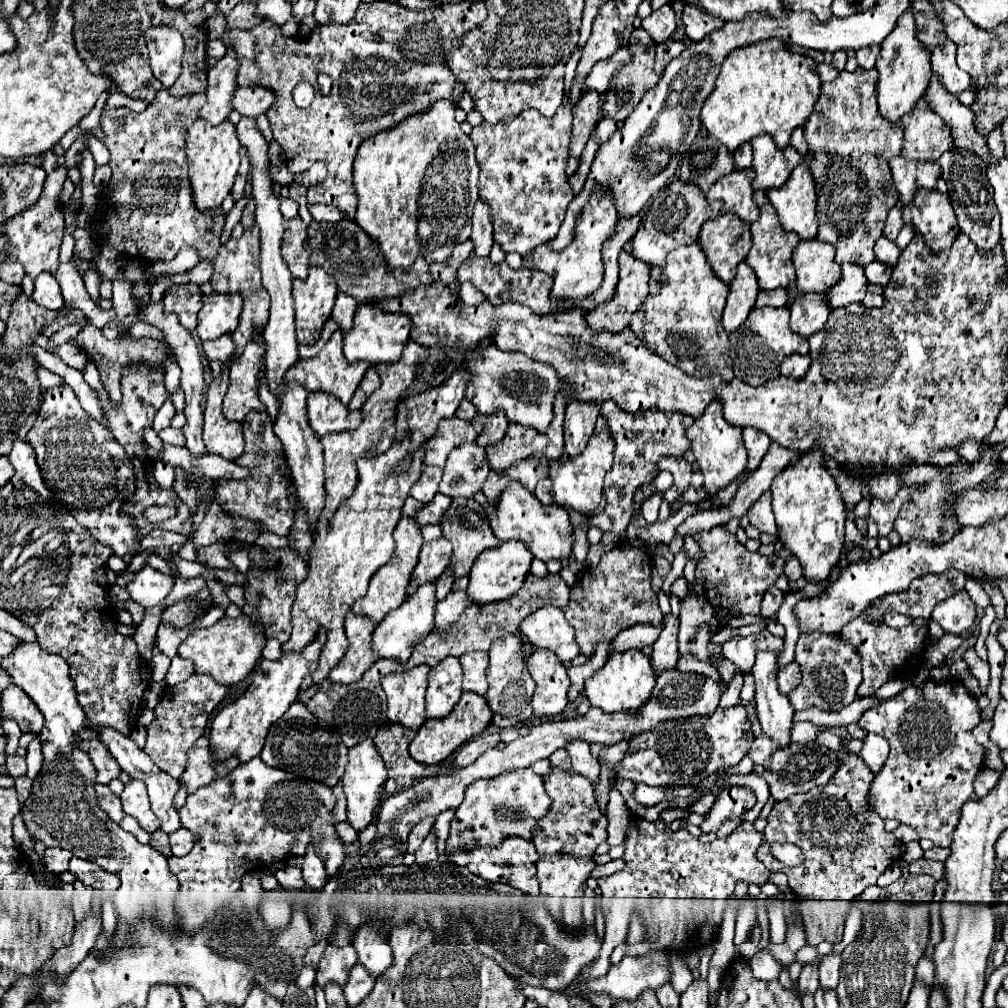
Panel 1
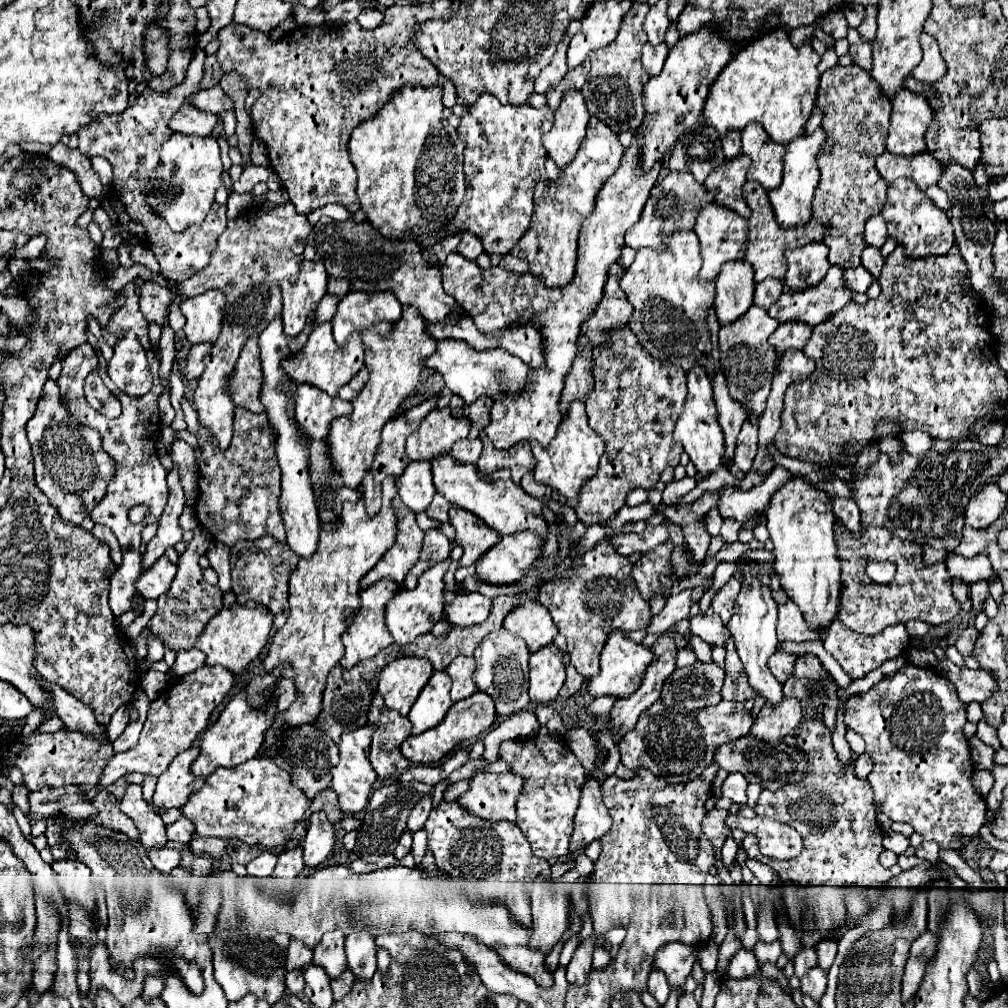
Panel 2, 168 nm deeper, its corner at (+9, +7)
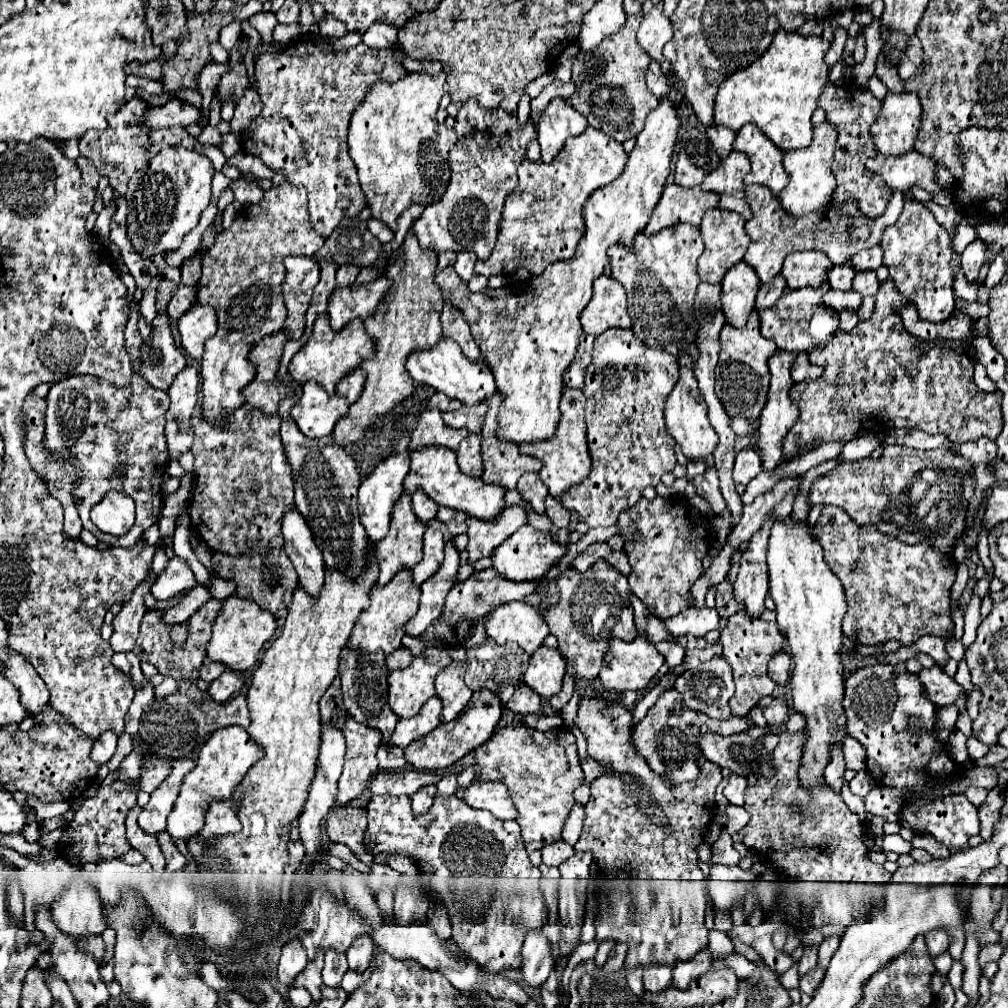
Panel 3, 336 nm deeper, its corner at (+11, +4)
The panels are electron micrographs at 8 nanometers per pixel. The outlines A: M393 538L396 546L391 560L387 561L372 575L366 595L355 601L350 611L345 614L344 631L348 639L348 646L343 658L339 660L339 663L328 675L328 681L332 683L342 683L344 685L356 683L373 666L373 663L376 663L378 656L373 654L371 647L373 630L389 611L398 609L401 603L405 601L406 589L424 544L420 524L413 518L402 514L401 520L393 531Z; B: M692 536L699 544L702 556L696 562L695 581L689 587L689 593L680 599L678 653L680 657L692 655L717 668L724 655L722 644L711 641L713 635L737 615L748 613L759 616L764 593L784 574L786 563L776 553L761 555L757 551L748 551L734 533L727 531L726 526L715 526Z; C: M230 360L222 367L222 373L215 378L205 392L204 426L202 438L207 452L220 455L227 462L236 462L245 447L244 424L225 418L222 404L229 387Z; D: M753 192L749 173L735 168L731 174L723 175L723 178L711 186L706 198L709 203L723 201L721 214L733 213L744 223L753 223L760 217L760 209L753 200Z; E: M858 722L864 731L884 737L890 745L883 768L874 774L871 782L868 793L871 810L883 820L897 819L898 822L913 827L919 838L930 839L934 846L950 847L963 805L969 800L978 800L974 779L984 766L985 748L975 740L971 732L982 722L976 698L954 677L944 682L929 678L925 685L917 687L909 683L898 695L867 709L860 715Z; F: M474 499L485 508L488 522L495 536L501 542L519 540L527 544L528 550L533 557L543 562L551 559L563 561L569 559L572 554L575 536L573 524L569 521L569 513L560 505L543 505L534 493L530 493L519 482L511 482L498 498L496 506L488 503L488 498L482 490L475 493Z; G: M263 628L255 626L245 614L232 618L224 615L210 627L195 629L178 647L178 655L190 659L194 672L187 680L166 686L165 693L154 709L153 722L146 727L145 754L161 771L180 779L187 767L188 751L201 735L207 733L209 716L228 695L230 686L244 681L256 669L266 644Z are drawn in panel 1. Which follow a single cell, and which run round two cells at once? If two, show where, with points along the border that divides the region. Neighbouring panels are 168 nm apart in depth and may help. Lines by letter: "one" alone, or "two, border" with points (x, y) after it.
A: two, border (350, 611), (367, 616), (375, 624)
B: one
C: one
D: one
E: one
F: one
G: two, border (194, 672), (209, 674), (217, 682), (228, 687)

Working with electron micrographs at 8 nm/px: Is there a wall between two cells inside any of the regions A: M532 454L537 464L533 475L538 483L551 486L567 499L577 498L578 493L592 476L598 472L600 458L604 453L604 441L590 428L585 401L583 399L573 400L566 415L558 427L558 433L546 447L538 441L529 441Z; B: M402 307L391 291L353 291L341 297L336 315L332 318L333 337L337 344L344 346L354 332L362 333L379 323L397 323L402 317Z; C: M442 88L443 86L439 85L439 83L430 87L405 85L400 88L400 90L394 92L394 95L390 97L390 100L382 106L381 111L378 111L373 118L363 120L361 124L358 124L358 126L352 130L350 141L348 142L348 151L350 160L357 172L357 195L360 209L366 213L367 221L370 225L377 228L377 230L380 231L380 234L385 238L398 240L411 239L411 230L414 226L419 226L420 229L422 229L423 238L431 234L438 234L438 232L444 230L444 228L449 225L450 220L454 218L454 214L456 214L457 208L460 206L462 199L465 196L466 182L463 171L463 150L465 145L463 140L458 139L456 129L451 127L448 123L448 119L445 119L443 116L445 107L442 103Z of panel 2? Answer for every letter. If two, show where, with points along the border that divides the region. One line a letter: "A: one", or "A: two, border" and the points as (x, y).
A: one
B: one
C: one

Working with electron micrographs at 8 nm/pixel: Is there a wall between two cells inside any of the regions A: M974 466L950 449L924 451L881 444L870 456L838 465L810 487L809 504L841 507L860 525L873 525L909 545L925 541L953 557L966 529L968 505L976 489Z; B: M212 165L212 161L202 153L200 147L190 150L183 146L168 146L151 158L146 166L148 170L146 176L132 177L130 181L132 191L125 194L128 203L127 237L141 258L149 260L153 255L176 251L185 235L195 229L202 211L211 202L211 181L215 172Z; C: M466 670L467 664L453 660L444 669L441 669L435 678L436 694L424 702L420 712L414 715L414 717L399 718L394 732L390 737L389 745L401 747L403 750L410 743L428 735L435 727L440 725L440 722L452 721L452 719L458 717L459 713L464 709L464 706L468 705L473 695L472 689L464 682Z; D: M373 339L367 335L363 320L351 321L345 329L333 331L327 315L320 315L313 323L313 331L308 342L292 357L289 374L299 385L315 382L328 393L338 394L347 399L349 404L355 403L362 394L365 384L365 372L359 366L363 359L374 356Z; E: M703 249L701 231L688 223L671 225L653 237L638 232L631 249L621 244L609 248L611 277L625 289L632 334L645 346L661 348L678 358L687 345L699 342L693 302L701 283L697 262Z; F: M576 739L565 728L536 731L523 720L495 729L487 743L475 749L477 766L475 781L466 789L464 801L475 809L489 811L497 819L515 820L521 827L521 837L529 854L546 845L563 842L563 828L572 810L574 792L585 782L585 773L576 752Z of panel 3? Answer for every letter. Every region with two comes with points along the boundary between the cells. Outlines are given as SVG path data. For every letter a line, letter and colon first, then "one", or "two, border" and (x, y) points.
A: one
B: one
C: two, border (436, 693), (442, 703), (441, 721)
D: two, border (358, 365), (335, 386), (335, 393)
E: one
F: two, border (475, 781), (497, 780), (501, 782), (507, 788), (517, 810), (515, 819)

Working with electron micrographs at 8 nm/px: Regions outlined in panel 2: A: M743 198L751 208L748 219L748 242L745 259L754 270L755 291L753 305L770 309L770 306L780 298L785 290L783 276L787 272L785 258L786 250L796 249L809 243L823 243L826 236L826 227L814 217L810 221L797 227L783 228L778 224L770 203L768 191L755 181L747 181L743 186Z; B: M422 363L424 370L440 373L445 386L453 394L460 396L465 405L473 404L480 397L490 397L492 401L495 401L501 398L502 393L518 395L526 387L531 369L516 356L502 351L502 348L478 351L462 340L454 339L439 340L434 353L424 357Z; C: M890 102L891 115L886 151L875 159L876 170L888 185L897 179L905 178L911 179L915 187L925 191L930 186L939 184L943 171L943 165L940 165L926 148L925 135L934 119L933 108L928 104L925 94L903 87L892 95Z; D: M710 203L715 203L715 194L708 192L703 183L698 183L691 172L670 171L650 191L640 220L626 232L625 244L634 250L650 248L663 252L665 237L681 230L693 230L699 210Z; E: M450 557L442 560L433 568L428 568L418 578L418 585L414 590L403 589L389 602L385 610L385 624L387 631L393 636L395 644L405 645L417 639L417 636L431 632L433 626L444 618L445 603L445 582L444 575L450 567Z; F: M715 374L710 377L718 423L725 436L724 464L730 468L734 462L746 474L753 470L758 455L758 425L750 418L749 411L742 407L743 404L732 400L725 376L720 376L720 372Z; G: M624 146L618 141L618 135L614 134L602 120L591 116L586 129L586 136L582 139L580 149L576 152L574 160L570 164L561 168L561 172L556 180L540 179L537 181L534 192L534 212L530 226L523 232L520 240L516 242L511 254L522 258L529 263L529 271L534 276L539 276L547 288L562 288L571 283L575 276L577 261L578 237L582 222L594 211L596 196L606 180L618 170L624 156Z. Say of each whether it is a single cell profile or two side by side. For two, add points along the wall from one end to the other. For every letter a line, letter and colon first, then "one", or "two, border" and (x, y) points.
A: two, border (782, 280), (766, 277), (762, 281), (755, 283)
B: one
C: two, border (886, 151), (900, 155), (913, 155), (926, 151)
D: one
E: one
F: two, border (749, 417), (739, 429), (733, 461)
G: one

